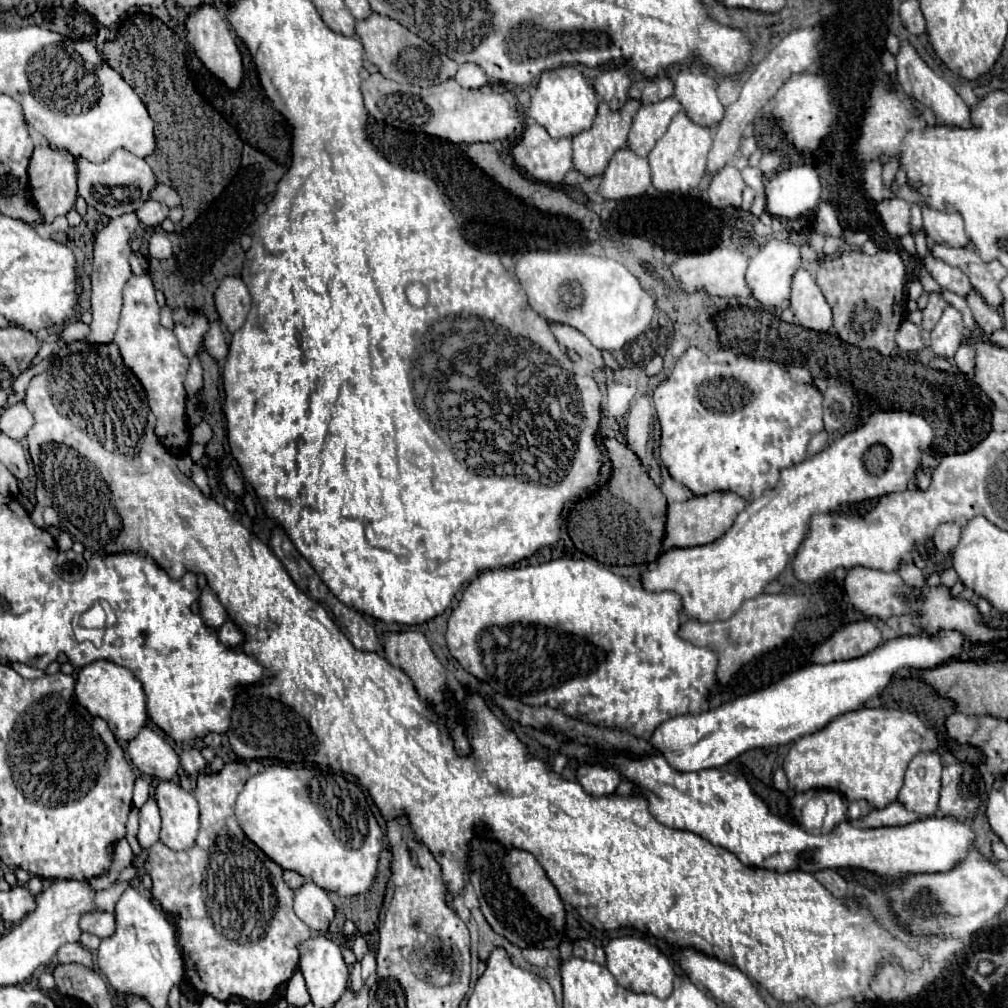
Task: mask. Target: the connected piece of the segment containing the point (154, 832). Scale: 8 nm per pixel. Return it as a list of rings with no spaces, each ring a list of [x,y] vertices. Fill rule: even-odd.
[[[151,796],[141,808],[141,820],[139,820],[139,832],[137,832],[137,840],[143,850],[149,850],[159,840],[159,828],[161,828],[159,808],[155,806],[155,800]]]

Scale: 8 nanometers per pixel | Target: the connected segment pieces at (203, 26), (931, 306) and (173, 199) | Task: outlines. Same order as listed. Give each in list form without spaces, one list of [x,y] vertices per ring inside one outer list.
[[[201,4],[193,10],[193,14],[189,14],[185,18],[185,28],[187,28],[187,40],[193,46],[199,60],[217,78],[221,78],[229,88],[233,88],[233,90],[239,88],[239,82],[243,78],[243,62],[241,62],[239,48],[235,44],[235,32],[231,30],[231,24],[227,22],[227,18],[223,18],[215,6]]]
[[[929,294],[929,302],[927,302],[927,308],[923,310],[923,324],[921,328],[925,332],[931,332],[935,328],[935,324],[939,322],[943,310],[949,306],[949,302],[943,300],[941,294]]]
[[[159,184],[153,192],[151,192],[151,198],[155,198],[157,202],[163,202],[167,204],[169,208],[175,208],[175,206],[181,206],[181,200],[179,200],[179,194],[171,188],[171,186],[165,186],[165,184]]]

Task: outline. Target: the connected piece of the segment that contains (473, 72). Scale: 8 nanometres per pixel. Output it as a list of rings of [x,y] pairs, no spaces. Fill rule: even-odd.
[[[463,64],[459,66],[455,82],[463,88],[481,88],[487,84],[487,76],[477,64]]]

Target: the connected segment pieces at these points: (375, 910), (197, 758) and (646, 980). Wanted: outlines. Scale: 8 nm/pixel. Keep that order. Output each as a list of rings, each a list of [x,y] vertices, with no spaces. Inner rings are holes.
[[[383,850],[381,860],[379,860],[379,876],[377,876],[375,884],[365,894],[339,900],[339,908],[343,910],[343,914],[351,922],[355,922],[357,930],[363,936],[371,934],[377,928],[379,912],[381,912],[381,906],[383,906],[383,896],[385,896],[385,888],[387,888],[387,880],[391,876],[391,862],[393,862],[391,852]]]
[[[183,746],[183,750],[181,750],[181,768],[183,768],[185,774],[195,776],[195,772],[203,772],[205,766],[207,766],[207,762],[199,754],[199,750]]]
[[[623,936],[623,938],[613,938],[605,946],[607,954],[607,970],[615,976],[615,980],[635,992],[645,992],[645,994],[655,994],[657,998],[667,998],[673,992],[673,978],[675,970],[671,960],[653,944],[649,944],[643,938],[635,936]]]

